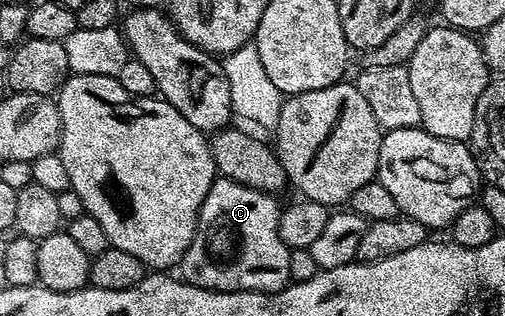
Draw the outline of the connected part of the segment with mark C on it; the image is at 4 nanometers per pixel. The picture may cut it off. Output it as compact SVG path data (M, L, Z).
M215 180L198 212L196 235L180 262L181 280L201 289L214 289L217 293L276 293L291 284L288 259L291 249L278 237L280 206L277 196L249 189L235 181Z

